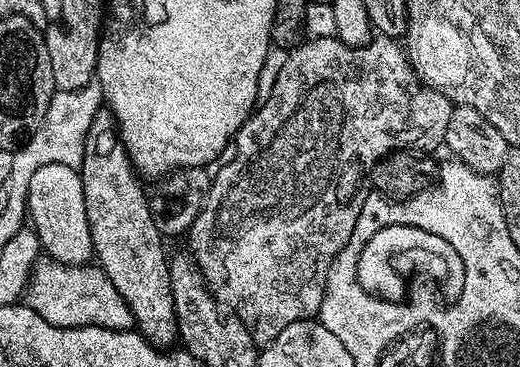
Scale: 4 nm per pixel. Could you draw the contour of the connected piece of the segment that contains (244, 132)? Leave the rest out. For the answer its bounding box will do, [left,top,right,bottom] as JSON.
[187,36,454,348]

